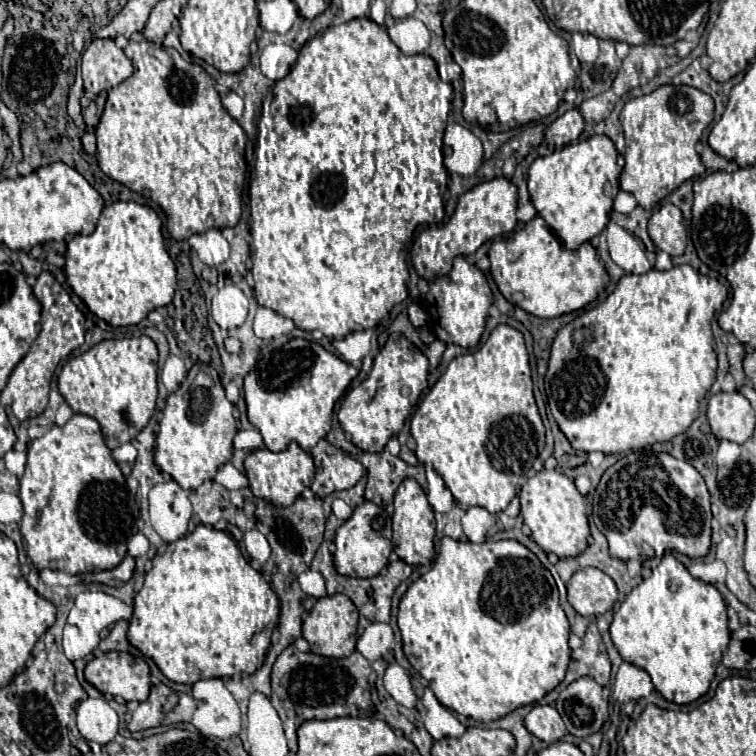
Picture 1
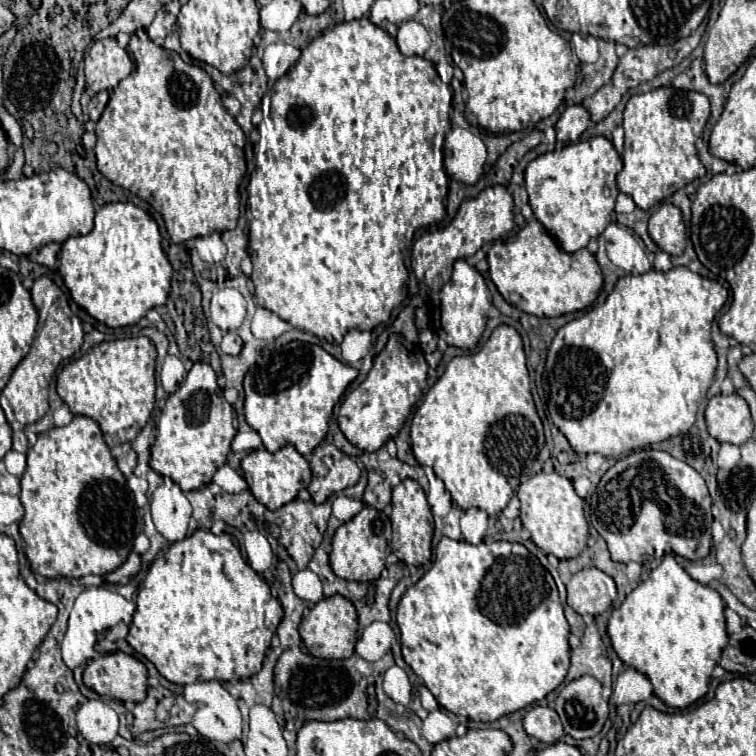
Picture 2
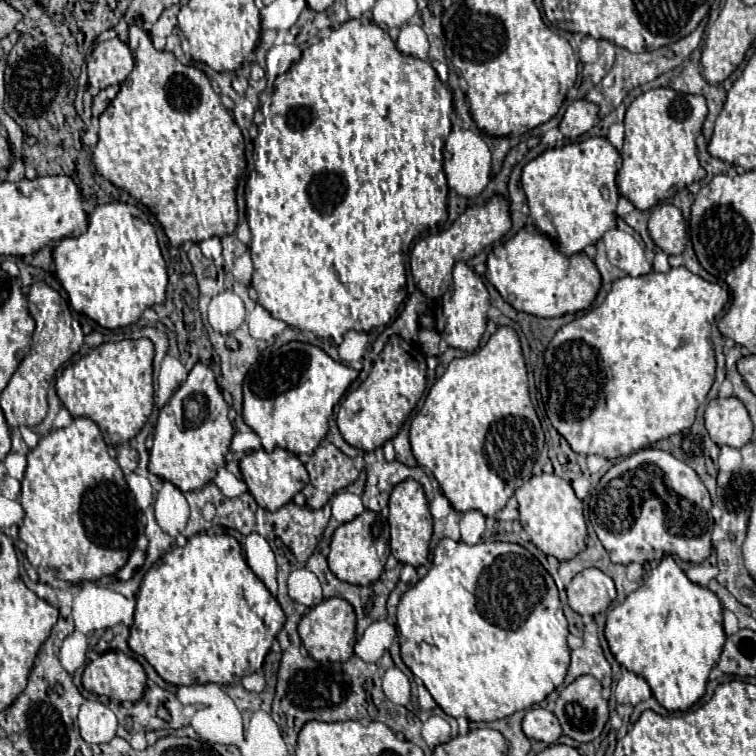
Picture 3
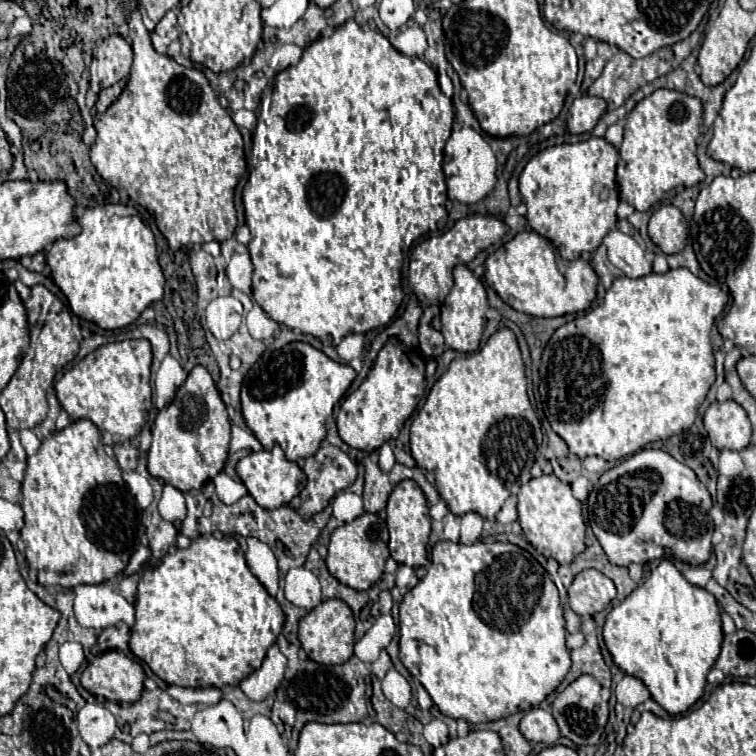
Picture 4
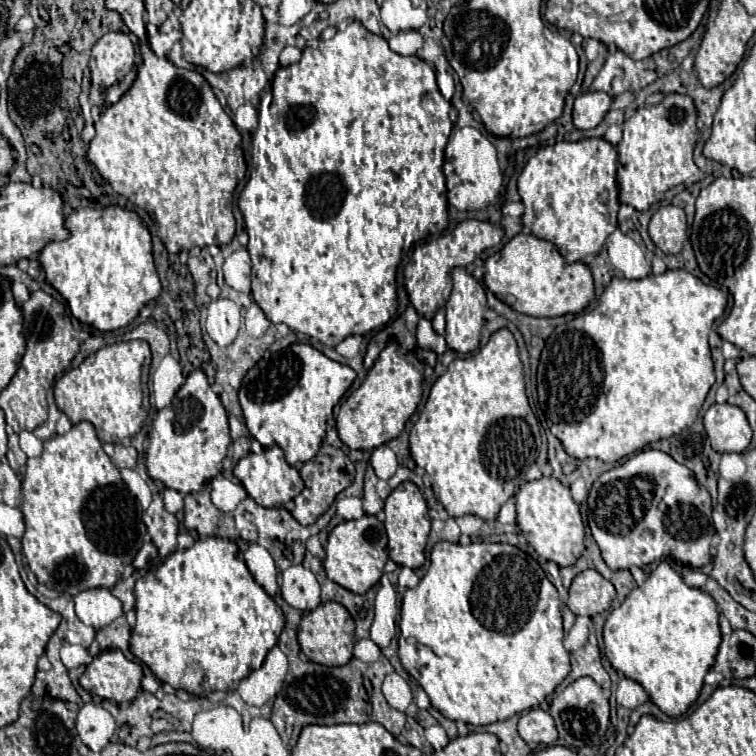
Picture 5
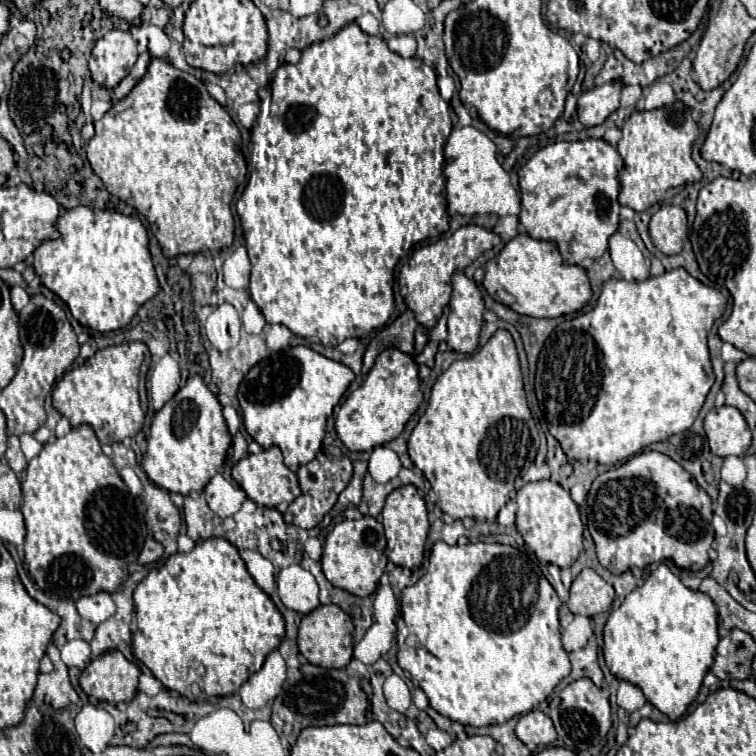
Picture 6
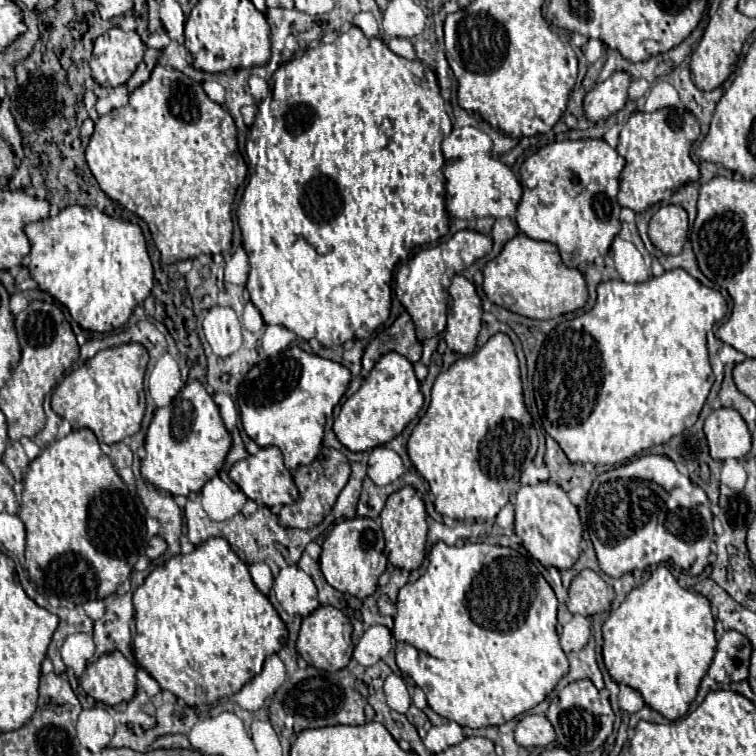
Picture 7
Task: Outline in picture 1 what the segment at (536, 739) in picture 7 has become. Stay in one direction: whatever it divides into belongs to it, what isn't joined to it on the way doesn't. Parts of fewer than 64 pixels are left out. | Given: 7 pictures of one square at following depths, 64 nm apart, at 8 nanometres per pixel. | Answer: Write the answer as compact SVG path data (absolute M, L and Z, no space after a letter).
M536 704L526 714L524 724L526 724L526 730L532 736L536 736L536 738L540 738L540 740L544 740L548 744L558 742L566 734L560 714L556 712L554 706L548 706L548 704Z

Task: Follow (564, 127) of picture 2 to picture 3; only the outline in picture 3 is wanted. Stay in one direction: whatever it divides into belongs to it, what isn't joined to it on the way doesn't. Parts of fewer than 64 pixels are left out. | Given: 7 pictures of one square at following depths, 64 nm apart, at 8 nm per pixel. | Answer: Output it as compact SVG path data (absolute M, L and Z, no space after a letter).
M576 100L568 106L562 124L560 124L560 132L566 138L578 138L584 132L588 132L596 120L598 120L598 104L588 102L588 100Z

